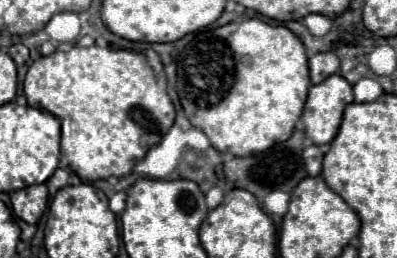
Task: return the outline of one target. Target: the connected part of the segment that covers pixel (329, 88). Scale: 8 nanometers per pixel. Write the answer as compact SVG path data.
M338 73L330 75L324 83L312 85L302 113L306 137L316 145L332 143L340 129L342 113L352 101L352 85Z

